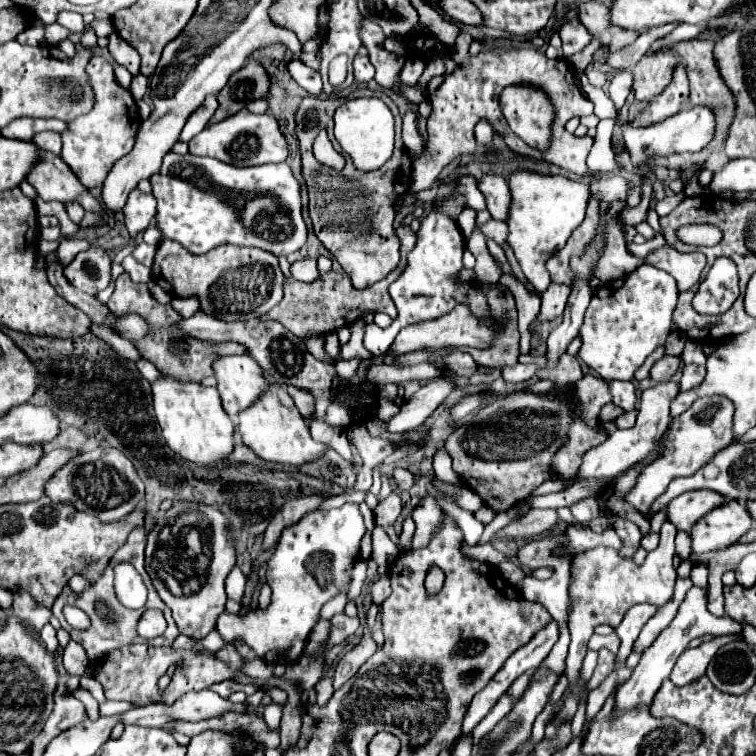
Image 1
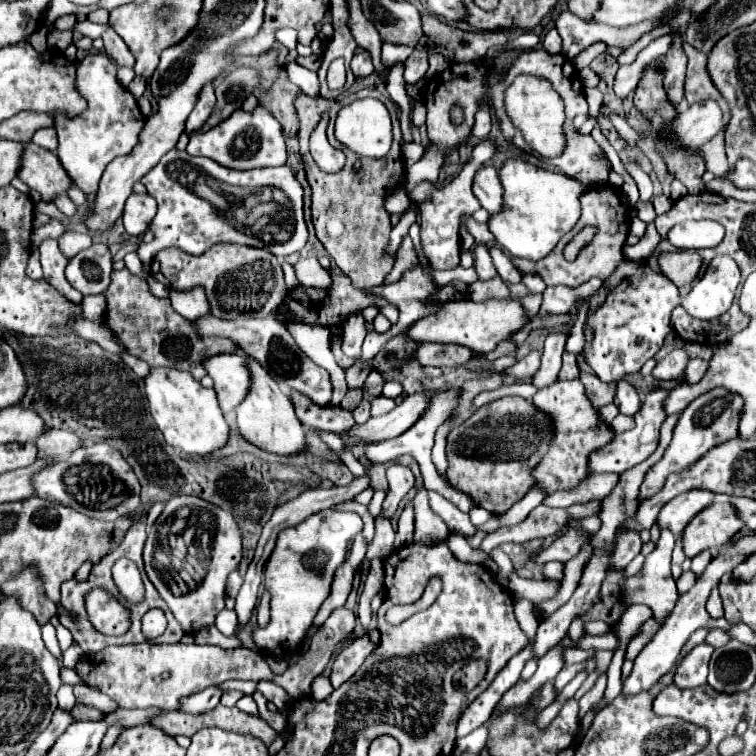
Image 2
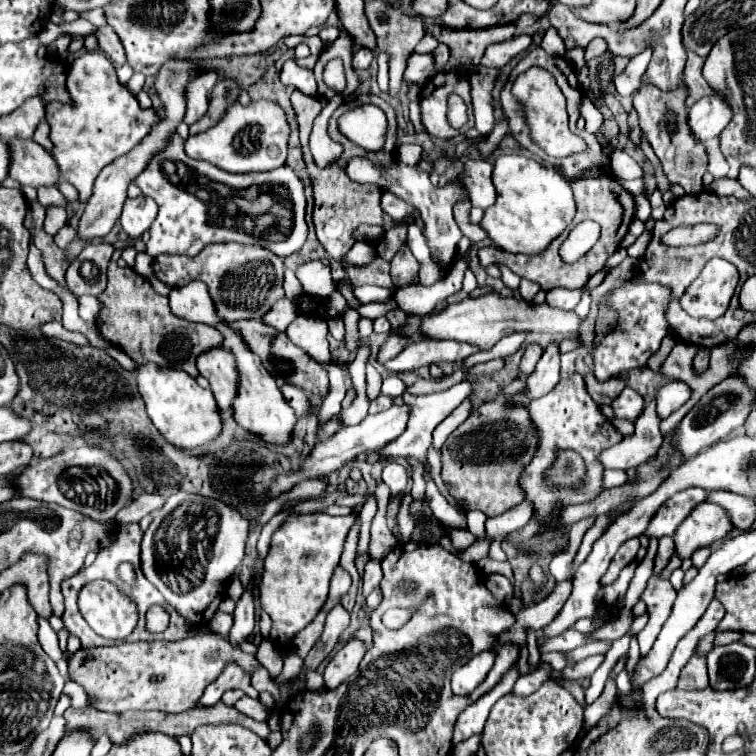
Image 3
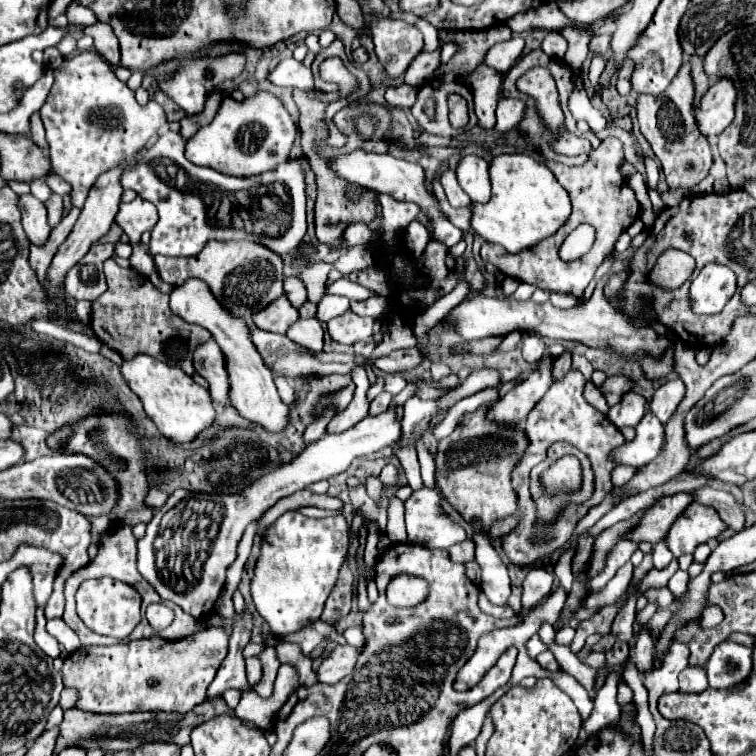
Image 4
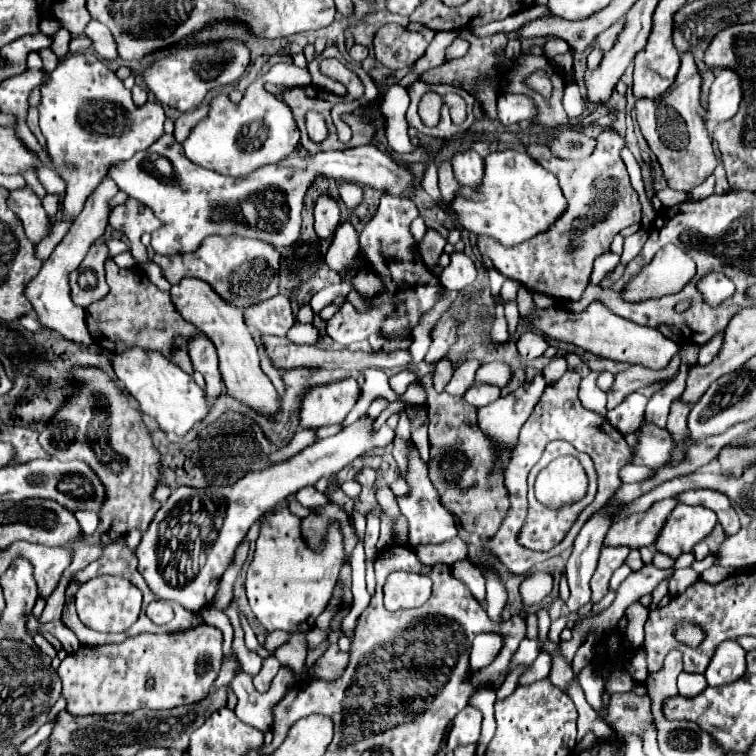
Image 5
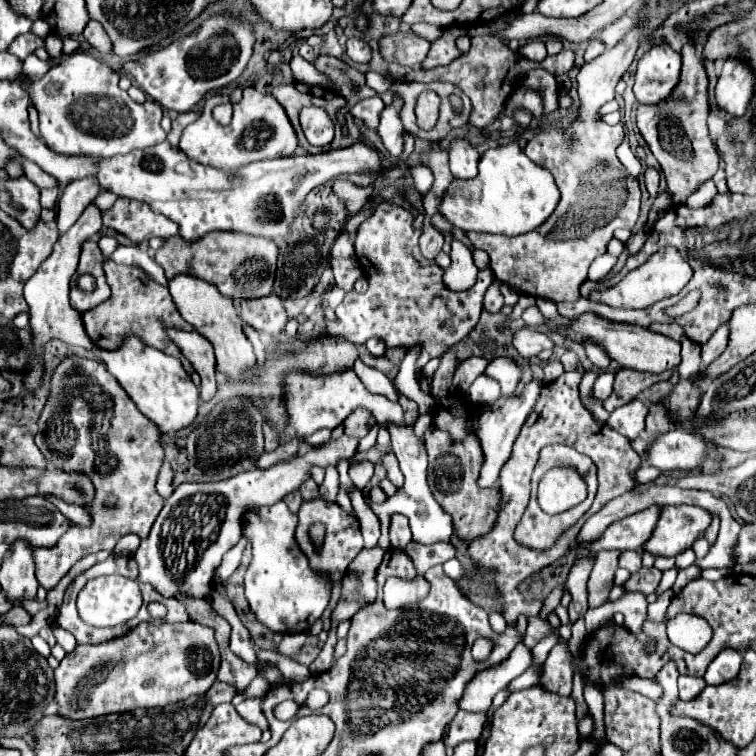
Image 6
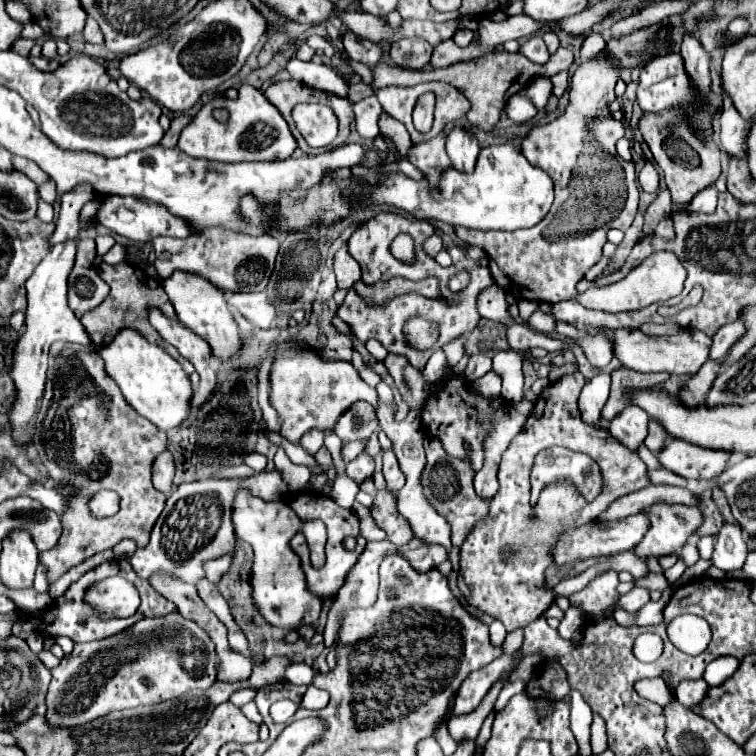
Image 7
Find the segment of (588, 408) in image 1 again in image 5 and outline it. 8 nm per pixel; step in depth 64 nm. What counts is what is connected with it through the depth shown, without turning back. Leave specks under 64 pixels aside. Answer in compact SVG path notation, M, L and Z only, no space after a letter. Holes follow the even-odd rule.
M674 356L670 360L668 368L662 368L662 370L650 370L644 366L630 366L628 370L616 374L612 388L608 390L608 410L616 408L630 392L640 390L640 386L648 386L658 380L674 378L678 372L678 366L680 366L680 358Z

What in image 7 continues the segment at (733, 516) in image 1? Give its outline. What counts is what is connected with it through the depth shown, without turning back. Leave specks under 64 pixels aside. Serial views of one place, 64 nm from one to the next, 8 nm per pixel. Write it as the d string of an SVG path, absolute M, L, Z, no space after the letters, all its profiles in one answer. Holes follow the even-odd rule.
M656 504L644 510L644 514L650 516L650 530L634 548L642 558L678 552L704 522L700 508L684 504Z

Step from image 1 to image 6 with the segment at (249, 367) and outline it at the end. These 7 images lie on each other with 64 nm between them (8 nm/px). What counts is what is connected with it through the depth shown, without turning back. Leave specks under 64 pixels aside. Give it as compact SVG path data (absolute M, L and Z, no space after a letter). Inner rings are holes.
M170 328L168 336L192 362L194 370L200 374L202 378L200 398L204 402L210 400L216 394L216 358L212 344L208 344L208 340L204 340L204 336L200 336L198 332L180 332Z

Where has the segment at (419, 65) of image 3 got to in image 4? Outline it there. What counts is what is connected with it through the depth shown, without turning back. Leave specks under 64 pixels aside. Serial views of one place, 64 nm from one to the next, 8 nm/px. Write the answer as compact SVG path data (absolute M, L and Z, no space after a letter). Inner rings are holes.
M440 50L434 52L420 52L408 66L404 74L404 82L410 86L420 86L422 82L430 80L436 68L440 66Z

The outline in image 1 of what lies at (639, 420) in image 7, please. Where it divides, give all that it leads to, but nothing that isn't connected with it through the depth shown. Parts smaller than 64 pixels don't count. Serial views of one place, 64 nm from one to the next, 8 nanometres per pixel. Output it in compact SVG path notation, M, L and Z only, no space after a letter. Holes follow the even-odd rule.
M606 380L606 382L610 386L612 402L616 406L624 408L626 412L636 406L638 398L636 398L636 390L634 390L634 384L632 382L622 382L622 380Z

